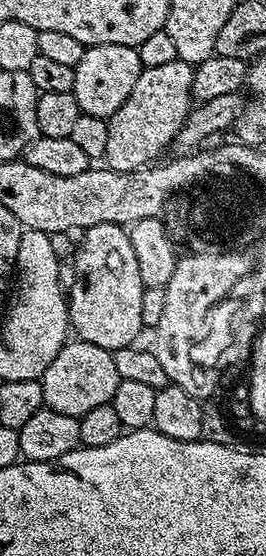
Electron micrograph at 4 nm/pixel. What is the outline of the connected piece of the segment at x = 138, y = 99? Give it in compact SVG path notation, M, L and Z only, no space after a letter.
M175 61L144 68L140 72L136 88L132 88L128 100L124 100L124 104L120 104L118 111L108 119L108 148L104 162L109 169L120 172L140 170L143 166L157 163L167 153L171 140L176 136L176 132L180 132L184 120L190 115L193 79L194 66L189 62Z

